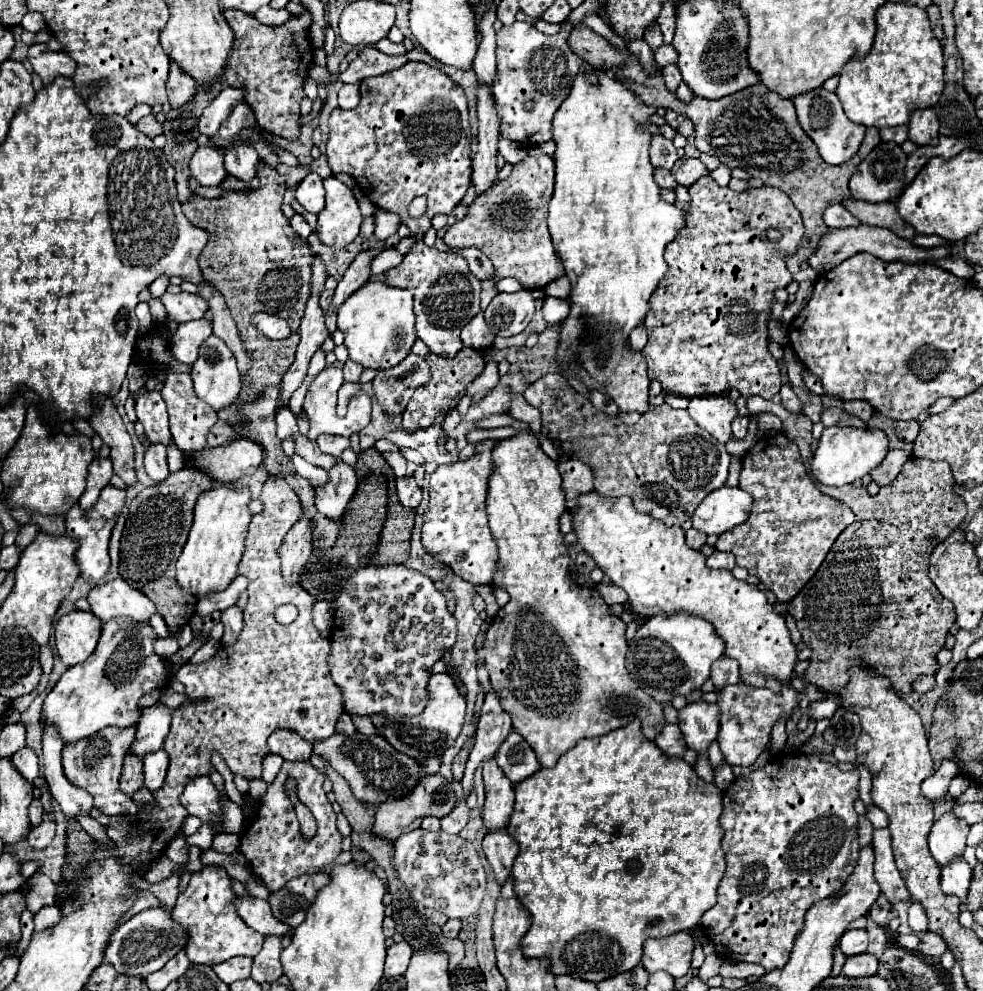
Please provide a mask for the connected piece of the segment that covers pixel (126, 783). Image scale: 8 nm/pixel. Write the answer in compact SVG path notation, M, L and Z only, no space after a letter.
M126 756L124 770L120 776L120 790L126 796L134 796L144 786L144 774L142 774L142 760L136 756Z

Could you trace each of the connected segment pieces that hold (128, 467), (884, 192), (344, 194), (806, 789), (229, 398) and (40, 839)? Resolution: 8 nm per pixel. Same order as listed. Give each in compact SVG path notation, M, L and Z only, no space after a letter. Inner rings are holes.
M104 402L104 406L100 406L100 414L94 414L90 418L90 426L102 438L102 442L110 446L114 474L118 474L126 482L126 488L136 486L138 480L134 470L134 446L114 404Z
M880 142L858 166L850 180L856 200L896 202L904 188L904 168L908 156L896 142Z
M334 174L324 178L324 188L326 208L318 214L316 234L324 244L332 248L344 248L360 232L362 214L358 208L358 200L354 198L352 190Z
M778 754L766 766L734 780L724 792L724 810L720 816L726 874L718 886L718 902L700 920L720 958L760 964L766 972L782 968L788 962L792 938L800 930L808 906L836 894L856 864L860 850L858 814L854 810L856 796L858 770L842 772L816 754Z
M210 336L204 342L204 346L200 346L200 356L192 364L192 380L194 380L196 396L202 402L210 404L216 412L234 404L240 392L240 372L236 368L236 358L224 340L220 340L218 336Z
M44 812L44 820L42 820L42 824L36 826L36 828L32 828L26 840L28 840L30 848L34 848L34 850L42 850L42 848L46 848L46 846L54 840L54 832L56 832L54 816Z

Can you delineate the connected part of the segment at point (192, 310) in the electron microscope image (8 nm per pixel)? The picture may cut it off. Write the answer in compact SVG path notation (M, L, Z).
M164 292L160 296L160 300L166 306L168 318L174 322L188 322L188 320L196 320L202 318L208 304L204 302L204 298L200 298L198 294L188 294L188 292Z

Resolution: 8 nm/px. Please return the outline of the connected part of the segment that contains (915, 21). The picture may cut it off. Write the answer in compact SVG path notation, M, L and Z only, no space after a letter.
M886 2L876 14L876 38L864 58L852 58L840 72L836 96L846 116L862 126L888 128L908 124L916 108L930 108L940 100L942 80L942 46L930 28L926 12L906 2Z

